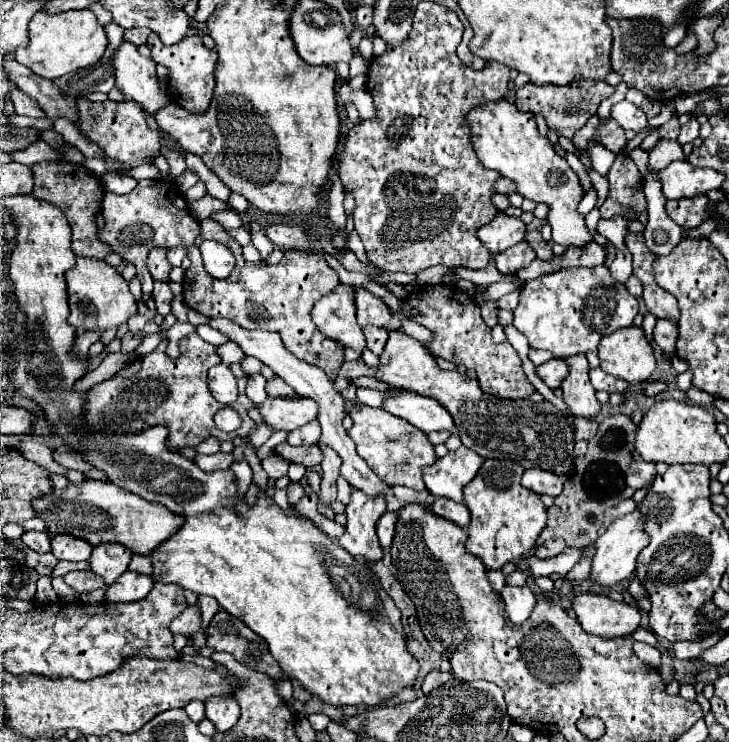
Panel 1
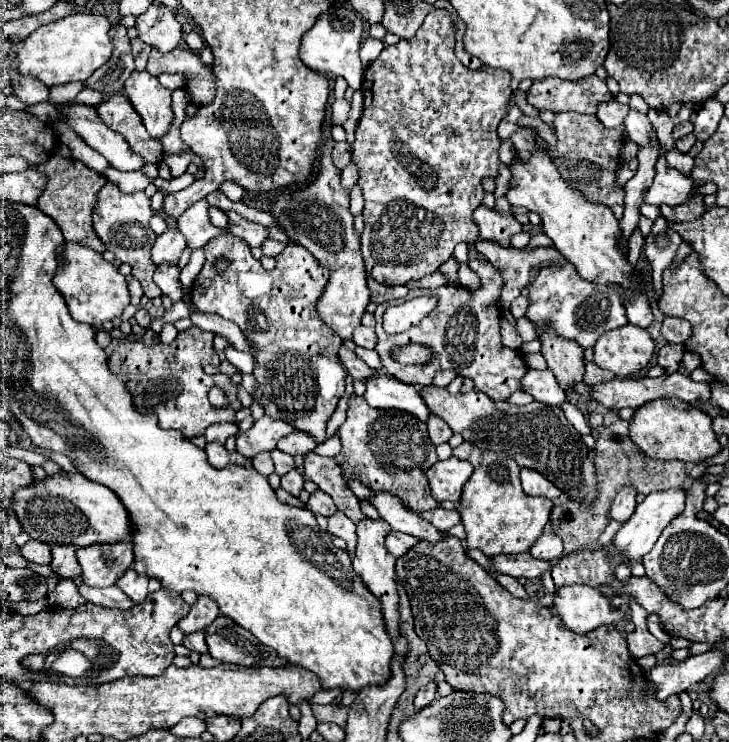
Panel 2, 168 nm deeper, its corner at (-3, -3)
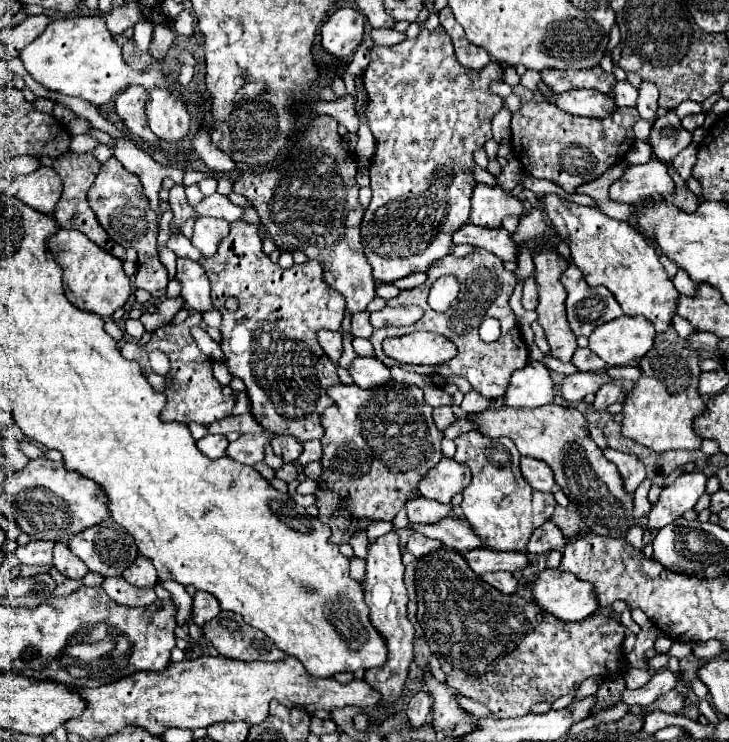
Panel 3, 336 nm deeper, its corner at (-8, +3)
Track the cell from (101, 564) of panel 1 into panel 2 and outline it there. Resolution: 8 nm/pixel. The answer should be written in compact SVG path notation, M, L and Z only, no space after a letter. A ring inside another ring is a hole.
M93 544L77 548L77 558L83 568L83 582L89 586L113 586L121 574L133 564L133 544Z

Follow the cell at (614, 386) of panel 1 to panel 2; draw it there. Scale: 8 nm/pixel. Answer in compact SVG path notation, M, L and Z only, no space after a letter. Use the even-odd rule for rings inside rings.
M585 362L585 384L595 386L595 384L609 382L613 378L615 378L613 372L603 370L603 368L597 368L597 364L593 364L593 362Z

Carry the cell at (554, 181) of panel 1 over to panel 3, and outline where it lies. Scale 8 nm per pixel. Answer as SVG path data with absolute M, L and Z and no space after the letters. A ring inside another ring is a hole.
M556 194L544 196L542 204L558 230L558 236L568 242L572 250L572 264L582 270L588 286L606 286L622 306L624 314L648 318L658 334L672 326L680 294L660 264L656 250L638 236L634 226L612 220L598 208L580 206L558 198Z

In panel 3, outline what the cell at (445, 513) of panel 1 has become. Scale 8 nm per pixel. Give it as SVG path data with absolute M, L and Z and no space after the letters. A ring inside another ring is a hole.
M422 496L412 498L406 502L406 512L410 524L434 524L450 514L450 504L440 504L434 500L426 500Z

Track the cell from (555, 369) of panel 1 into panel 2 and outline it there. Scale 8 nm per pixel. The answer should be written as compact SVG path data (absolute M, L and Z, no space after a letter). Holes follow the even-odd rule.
M549 368L545 370L529 370L521 380L525 392L529 392L537 402L543 402L547 406L559 406L565 400L565 392L557 384L553 372Z

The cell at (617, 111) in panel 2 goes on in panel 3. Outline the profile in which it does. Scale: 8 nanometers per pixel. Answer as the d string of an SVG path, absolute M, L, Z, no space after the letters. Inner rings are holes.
M540 82L538 92L550 104L558 106L560 110L564 110L568 114L576 114L576 116L602 118L616 108L614 98L606 96L606 94L600 94L598 90L570 90L566 94L554 94L544 82Z

